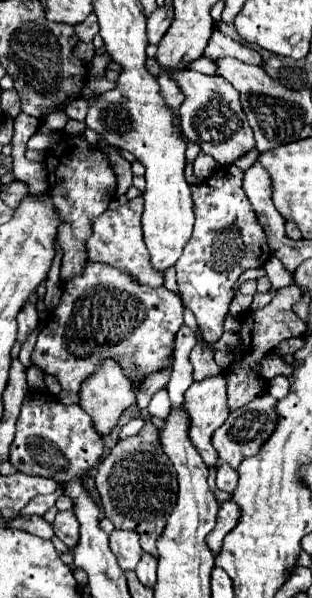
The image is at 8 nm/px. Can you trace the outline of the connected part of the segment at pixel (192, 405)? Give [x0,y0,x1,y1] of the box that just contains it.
[186,375,230,469]

